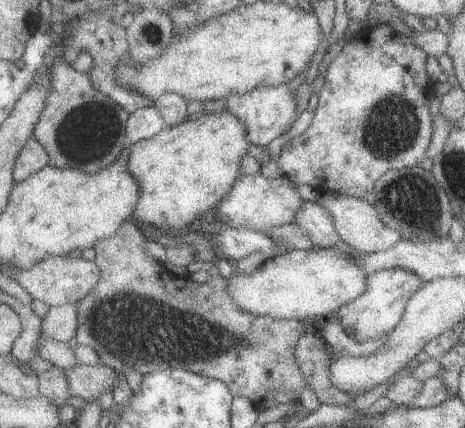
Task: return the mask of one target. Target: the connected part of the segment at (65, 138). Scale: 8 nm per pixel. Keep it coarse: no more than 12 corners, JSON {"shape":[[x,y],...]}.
{"shape":[[65,57],[36,131],[51,165],[95,174],[132,113]]}

